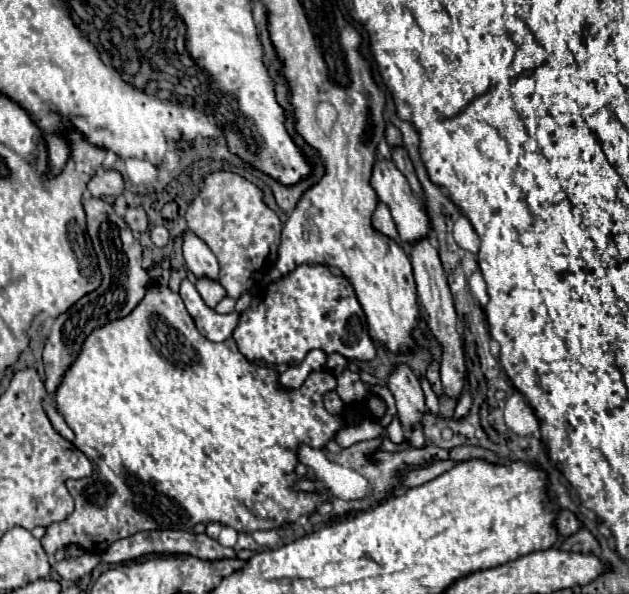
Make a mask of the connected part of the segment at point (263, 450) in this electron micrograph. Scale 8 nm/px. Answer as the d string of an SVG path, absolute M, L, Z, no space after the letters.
M156 282L150 284L146 290L146 296L138 302L136 310L128 314L128 318L116 318L116 322L108 322L108 326L100 326L100 330L92 330L92 334L88 334L88 338L84 340L84 346L80 348L76 362L72 362L72 366L64 372L64 378L52 396L58 414L62 414L66 424L74 430L72 444L80 452L84 452L86 458L94 464L94 476L90 480L86 478L74 480L74 488L72 488L72 480L66 482L76 508L64 522L54 522L52 526L46 526L46 534L40 538L44 552L52 558L58 548L78 544L86 552L102 554L112 542L120 538L128 538L140 530L192 530L200 522L202 524L220 522L224 526L232 526L238 532L272 530L272 528L292 524L300 516L314 512L318 506L326 502L326 496L316 496L316 494L306 494L306 492L300 494L294 490L294 482L296 482L294 470L298 466L298 456L296 456L298 446L308 444L312 448L324 448L328 440L332 440L334 434L342 426L364 420L368 414L368 408L362 408L362 406L348 408L344 416L330 414L324 408L322 394L336 388L336 378L328 370L310 372L300 388L282 388L278 380L280 380L280 372L276 368L250 364L236 348L234 338L228 338L224 342L210 342L208 338L204 338L194 326L194 320L190 318L180 294L172 292L168 286L162 286L162 284L156 284Z

